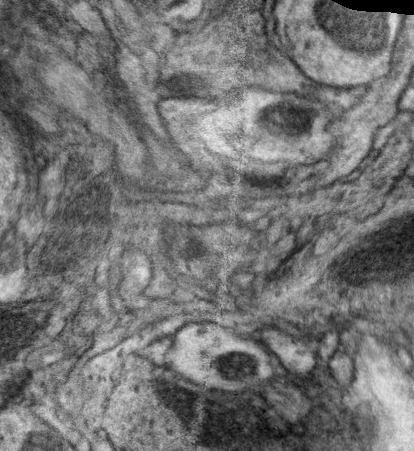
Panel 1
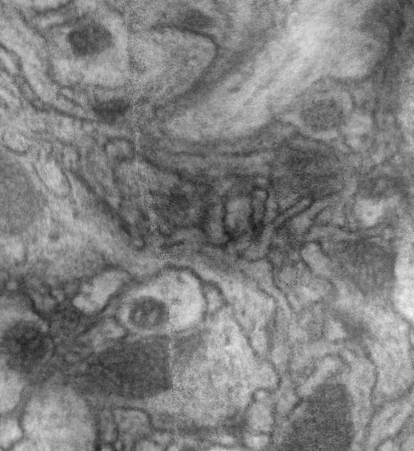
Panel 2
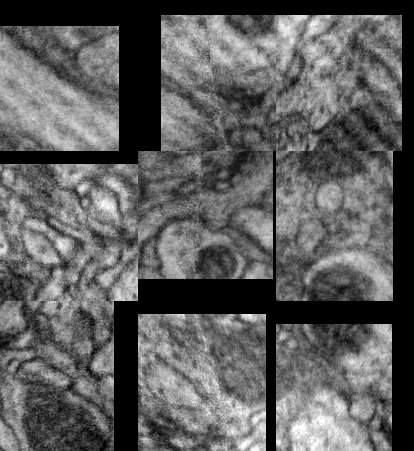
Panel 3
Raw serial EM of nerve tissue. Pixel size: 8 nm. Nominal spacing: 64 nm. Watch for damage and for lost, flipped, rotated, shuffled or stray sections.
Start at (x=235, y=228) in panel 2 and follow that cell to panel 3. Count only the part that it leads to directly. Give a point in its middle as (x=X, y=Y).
(x=103, y=203)

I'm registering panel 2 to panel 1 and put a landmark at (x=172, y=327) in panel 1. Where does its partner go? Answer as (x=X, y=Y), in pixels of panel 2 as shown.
(x=203, y=275)

